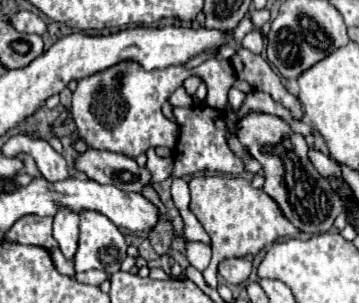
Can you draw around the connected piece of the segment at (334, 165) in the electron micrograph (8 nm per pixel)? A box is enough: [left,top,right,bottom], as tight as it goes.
[310,150,340,178]

